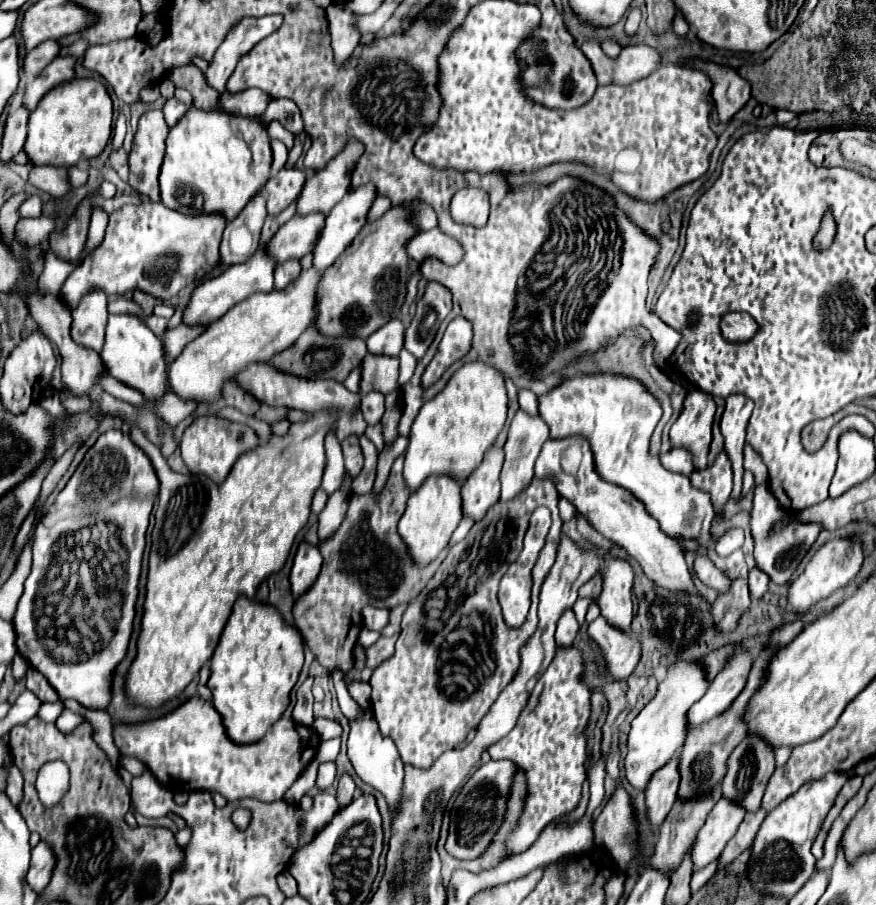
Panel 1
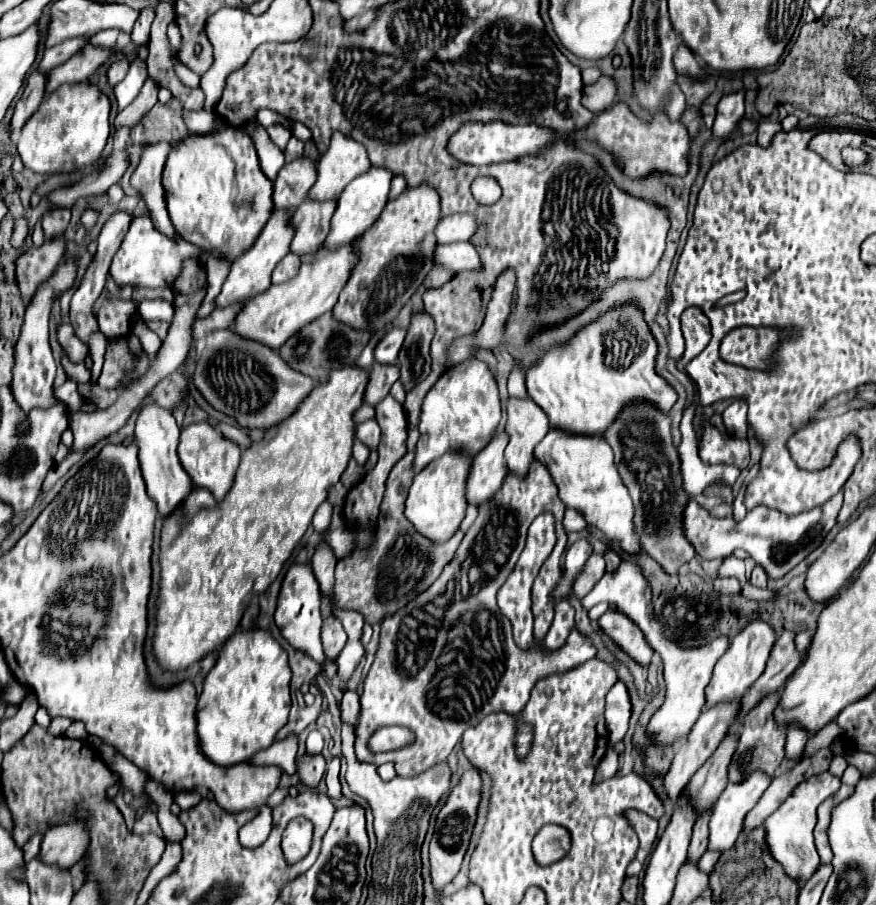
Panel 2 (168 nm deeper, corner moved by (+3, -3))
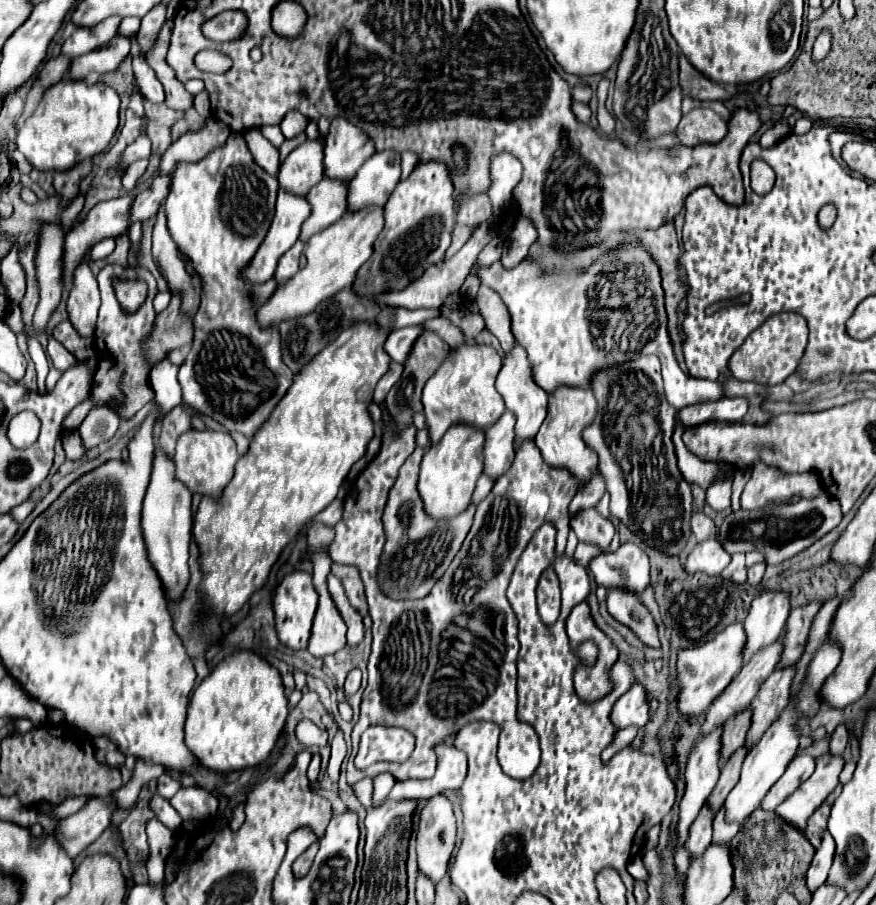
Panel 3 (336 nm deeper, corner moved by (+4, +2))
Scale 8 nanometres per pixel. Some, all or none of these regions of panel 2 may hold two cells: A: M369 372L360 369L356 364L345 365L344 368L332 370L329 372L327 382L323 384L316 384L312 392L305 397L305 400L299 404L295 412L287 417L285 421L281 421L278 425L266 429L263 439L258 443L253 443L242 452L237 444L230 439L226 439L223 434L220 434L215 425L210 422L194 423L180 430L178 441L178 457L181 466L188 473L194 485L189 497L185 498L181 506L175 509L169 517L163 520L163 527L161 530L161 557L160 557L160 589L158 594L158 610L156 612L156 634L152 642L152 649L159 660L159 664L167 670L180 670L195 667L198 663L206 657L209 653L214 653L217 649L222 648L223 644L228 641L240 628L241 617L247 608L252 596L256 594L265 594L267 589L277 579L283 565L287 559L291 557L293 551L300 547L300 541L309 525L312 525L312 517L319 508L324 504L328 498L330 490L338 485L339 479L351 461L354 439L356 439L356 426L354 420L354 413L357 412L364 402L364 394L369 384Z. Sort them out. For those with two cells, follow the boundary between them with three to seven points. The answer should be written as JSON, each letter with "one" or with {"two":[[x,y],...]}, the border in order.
{"A":{"two":[[242,452],[232,486],[223,498],[217,500],[206,489],[194,488]]}}

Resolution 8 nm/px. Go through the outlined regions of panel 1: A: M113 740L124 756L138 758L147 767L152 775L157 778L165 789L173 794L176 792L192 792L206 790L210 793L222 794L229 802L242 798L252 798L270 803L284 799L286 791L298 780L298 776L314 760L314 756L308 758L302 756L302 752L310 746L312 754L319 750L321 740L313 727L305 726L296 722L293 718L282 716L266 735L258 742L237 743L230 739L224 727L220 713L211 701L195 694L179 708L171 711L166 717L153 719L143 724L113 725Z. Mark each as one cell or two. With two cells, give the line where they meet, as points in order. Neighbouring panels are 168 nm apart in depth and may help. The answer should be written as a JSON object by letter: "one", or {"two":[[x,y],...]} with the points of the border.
{"A":"one"}

